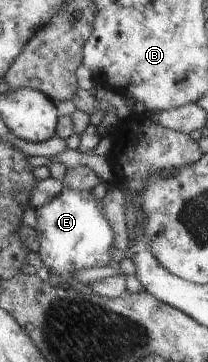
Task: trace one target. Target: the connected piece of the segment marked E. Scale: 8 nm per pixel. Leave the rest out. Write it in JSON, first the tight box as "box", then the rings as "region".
{"box":[35,190,113,283],"region":[[[63,190],[39,208],[35,208],[37,239],[40,242],[38,255],[50,274],[60,275],[62,283],[68,283],[70,273],[89,267],[102,267],[110,259],[110,248],[113,247],[113,233],[109,221],[102,215],[101,200],[94,200],[89,190]]]}

